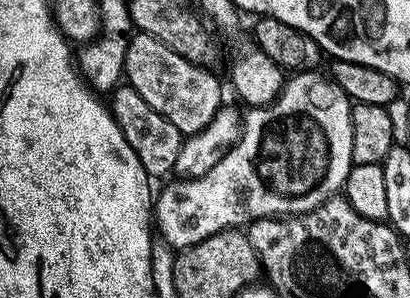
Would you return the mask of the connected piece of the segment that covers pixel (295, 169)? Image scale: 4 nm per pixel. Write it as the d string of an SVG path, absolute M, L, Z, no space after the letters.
M302 70L286 77L285 85L282 86L281 92L274 102L266 106L255 106L244 111L241 135L237 145L229 149L227 156L223 156L223 160L219 160L219 164L215 164L215 168L211 168L211 172L207 172L207 176L188 180L173 180L173 183L162 194L160 191L156 195L155 226L156 229L157 226L161 229L160 237L167 245L173 247L174 251L180 252L199 244L203 240L207 240L211 236L215 236L220 230L241 228L259 218L287 218L295 214L306 214L322 206L329 198L338 197L344 191L347 176L355 165L351 156L351 116L353 115L351 99L345 95L341 86L338 86L336 82L330 80L326 75L325 78L317 70Z

